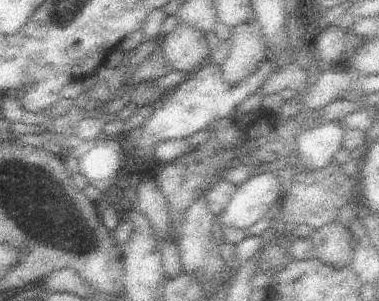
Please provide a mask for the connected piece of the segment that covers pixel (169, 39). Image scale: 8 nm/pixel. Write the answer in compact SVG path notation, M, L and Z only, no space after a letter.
M177 22L159 42L157 51L172 71L188 73L201 66L204 57L213 55L204 38L202 30Z

